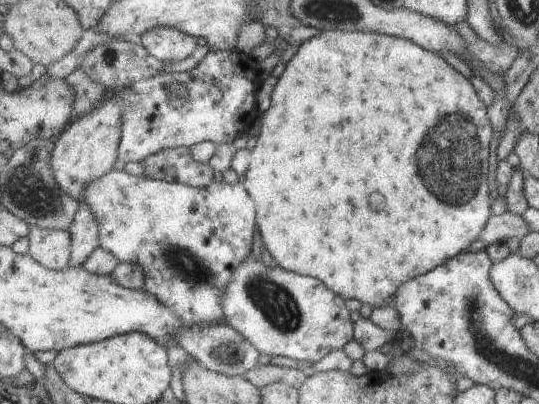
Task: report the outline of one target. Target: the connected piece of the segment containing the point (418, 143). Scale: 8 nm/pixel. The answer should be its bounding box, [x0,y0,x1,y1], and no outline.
[243,30,492,308]

